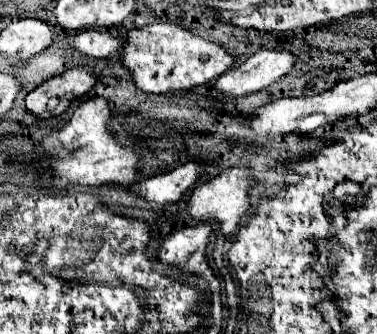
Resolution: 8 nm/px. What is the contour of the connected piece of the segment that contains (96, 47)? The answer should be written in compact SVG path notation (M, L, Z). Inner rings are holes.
M84 30L70 40L70 46L82 56L98 60L98 58L108 58L114 52L120 54L120 50L124 48L124 38L112 38L112 34L108 32Z

